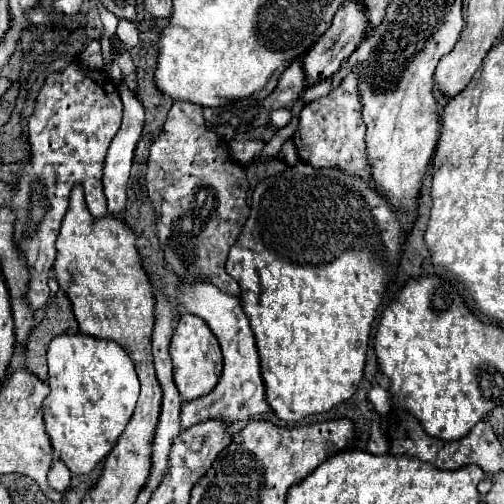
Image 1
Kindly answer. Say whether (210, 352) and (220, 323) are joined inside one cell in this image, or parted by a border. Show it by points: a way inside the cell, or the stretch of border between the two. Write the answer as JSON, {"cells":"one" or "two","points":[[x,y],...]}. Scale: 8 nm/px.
{"cells":"two","points":[[183,312],[198,316],[207,323],[207,326],[210,326],[211,332],[219,341],[224,358],[224,366],[219,383],[209,394],[187,402]]}

